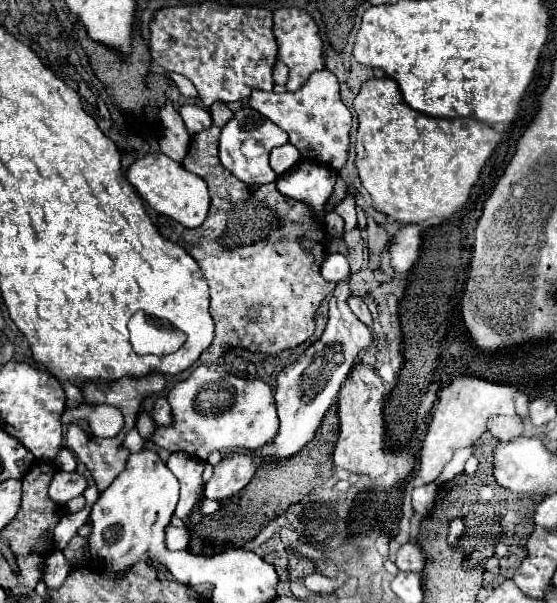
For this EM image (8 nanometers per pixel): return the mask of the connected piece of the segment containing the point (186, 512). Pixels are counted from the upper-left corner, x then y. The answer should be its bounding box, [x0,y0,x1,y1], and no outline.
[167,453,205,525]

